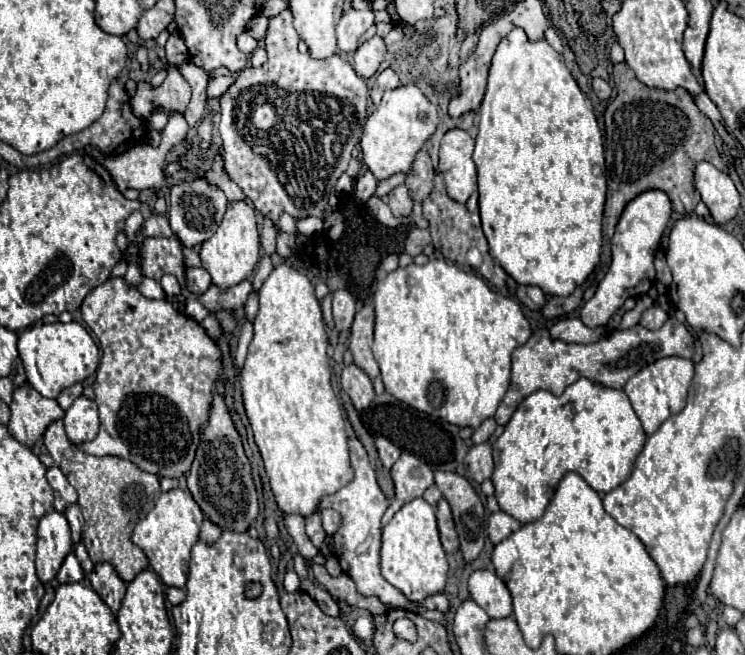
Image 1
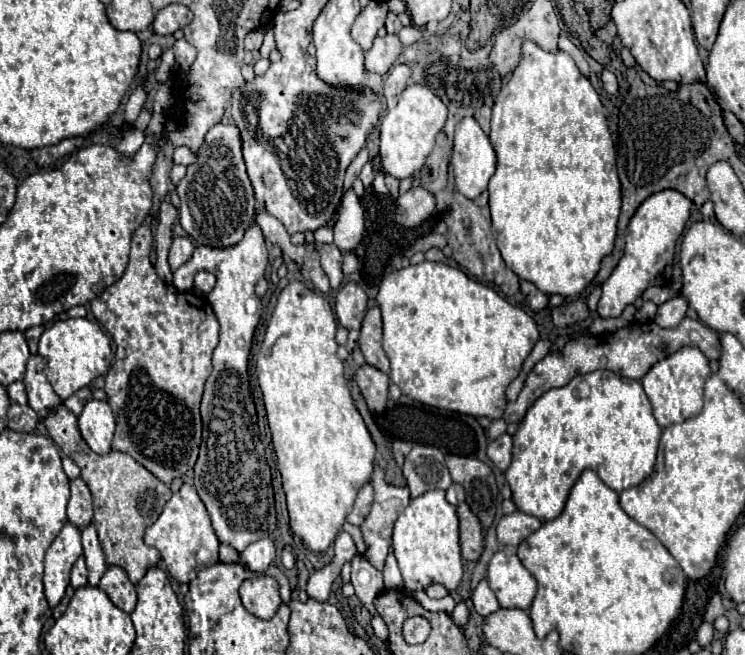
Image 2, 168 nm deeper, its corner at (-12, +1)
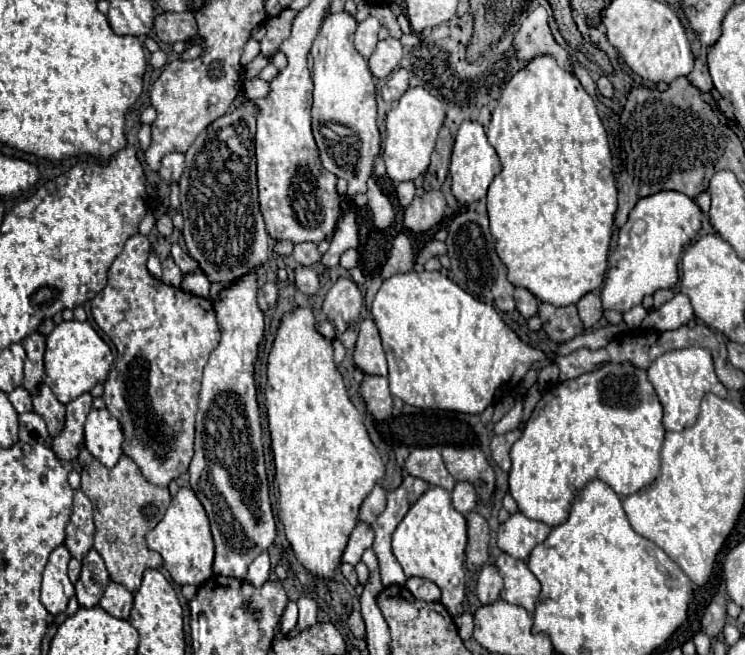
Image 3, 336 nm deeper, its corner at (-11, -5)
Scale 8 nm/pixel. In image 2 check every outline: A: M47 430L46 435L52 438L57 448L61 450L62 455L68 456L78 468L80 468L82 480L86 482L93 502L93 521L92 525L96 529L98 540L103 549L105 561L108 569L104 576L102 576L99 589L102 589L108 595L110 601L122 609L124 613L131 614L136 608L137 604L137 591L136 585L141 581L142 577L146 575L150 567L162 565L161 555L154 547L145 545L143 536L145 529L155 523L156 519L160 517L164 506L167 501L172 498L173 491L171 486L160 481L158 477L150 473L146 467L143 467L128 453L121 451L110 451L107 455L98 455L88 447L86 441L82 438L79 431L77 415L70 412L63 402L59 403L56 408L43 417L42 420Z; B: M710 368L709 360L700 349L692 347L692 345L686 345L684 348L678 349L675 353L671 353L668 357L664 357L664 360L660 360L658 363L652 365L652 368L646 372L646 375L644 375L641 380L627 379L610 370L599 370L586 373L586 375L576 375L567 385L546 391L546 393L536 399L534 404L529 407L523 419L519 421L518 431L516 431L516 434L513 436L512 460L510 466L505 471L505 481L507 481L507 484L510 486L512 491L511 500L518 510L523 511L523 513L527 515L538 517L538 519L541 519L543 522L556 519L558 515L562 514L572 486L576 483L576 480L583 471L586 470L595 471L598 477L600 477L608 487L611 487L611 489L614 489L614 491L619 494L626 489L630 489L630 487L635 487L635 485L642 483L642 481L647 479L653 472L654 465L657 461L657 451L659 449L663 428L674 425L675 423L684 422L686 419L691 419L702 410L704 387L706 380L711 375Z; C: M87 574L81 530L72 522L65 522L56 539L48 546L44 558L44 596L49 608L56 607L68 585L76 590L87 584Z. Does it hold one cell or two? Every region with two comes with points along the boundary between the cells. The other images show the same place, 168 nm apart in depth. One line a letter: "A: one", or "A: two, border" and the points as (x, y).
A: two, border (108, 566), (119, 566), (135, 586)
B: two, border (641, 380), (643, 391), (651, 405), (653, 417), (663, 427)
C: two, border (82, 556), (71, 567), (69, 584)

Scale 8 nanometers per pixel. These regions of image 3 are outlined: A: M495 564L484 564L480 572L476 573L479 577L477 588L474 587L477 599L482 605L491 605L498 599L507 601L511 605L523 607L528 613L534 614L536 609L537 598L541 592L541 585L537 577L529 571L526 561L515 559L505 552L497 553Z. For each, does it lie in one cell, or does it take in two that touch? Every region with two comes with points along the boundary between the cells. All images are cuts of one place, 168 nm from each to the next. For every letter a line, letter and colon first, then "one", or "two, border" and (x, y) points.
A: two, border (495, 564), (494, 566), (502, 581), (502, 587), (499, 592), (500, 597)

